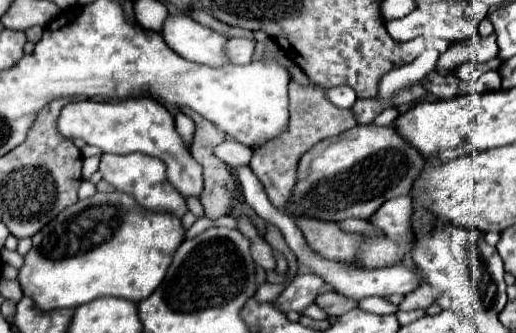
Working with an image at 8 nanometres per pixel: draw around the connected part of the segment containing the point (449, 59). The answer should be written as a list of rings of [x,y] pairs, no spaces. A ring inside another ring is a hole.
[[[495,32],[485,38],[475,34],[473,38],[469,38],[465,42],[453,42],[449,46],[449,50],[439,56],[437,68],[455,70],[457,66],[461,66],[465,62],[487,62],[487,60],[495,58],[497,54],[499,54],[499,46],[497,46]]]

